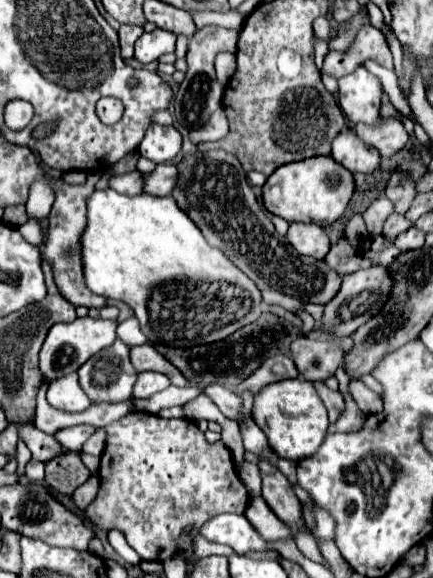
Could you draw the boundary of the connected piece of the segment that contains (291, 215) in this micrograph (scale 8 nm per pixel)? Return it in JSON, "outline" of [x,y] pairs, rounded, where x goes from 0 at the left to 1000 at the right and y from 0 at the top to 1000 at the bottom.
{"outline":[[[718,272],[649,285],[607,320],[607,355],[658,382],[700,386],[769,386],[778,382],[815,337],[815,303],[764,272]]]}

